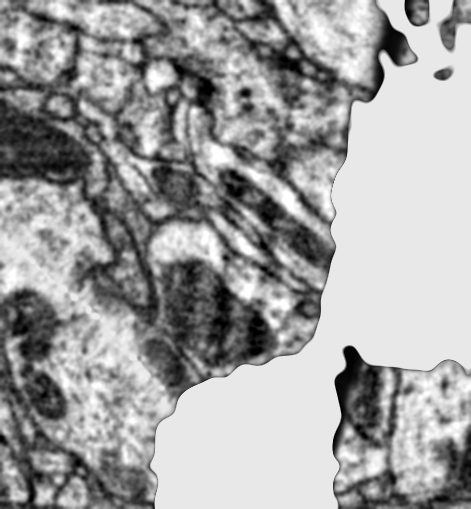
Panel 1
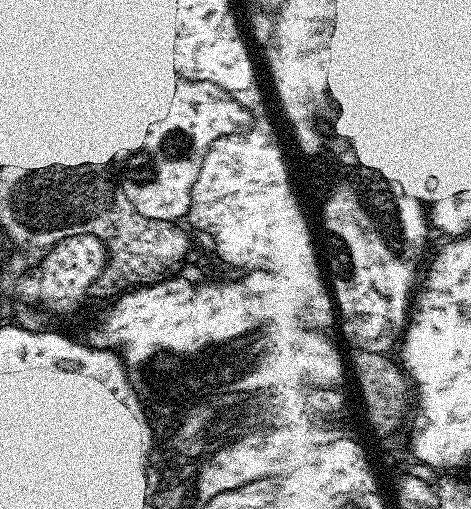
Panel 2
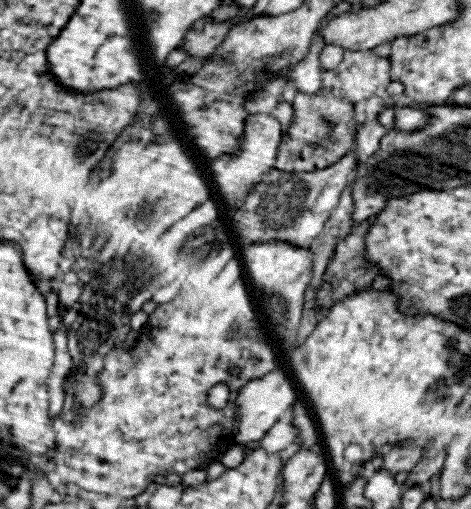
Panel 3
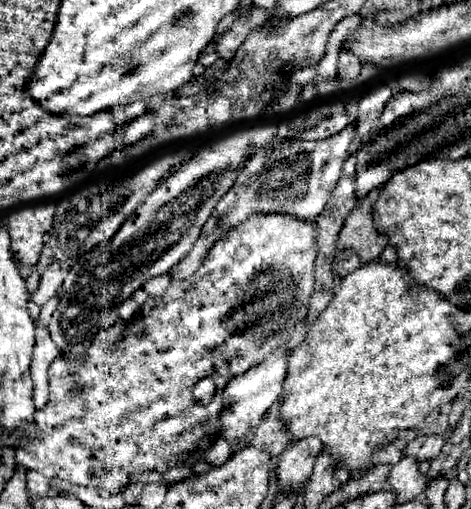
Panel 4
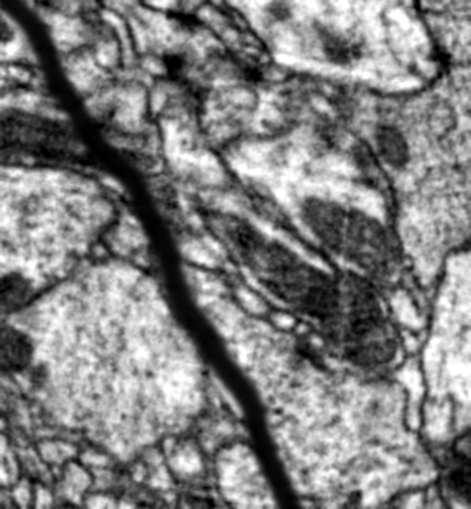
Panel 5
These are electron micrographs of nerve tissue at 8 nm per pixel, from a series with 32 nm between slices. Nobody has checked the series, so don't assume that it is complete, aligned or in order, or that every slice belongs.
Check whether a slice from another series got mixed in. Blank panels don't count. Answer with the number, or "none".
2

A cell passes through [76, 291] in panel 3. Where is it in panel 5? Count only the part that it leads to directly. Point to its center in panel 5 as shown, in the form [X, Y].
[406, 313]

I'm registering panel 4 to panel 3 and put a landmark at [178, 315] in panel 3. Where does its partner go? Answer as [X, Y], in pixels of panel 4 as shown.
[171, 305]

